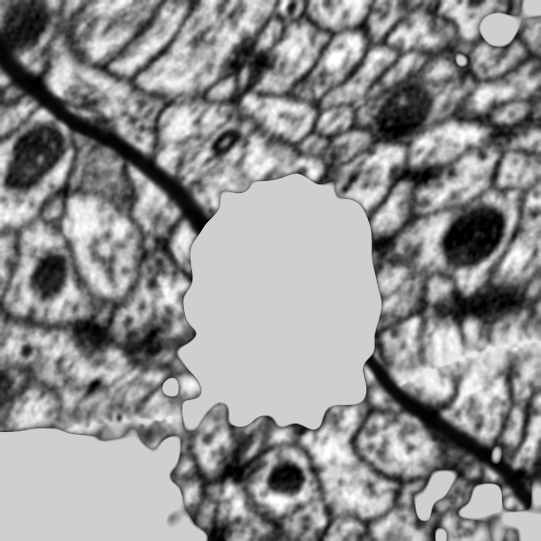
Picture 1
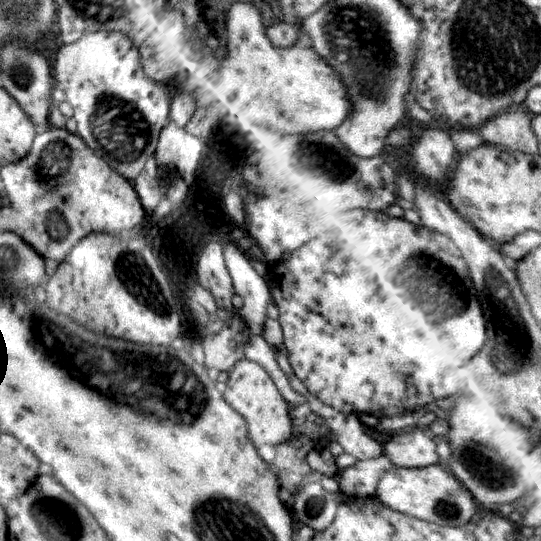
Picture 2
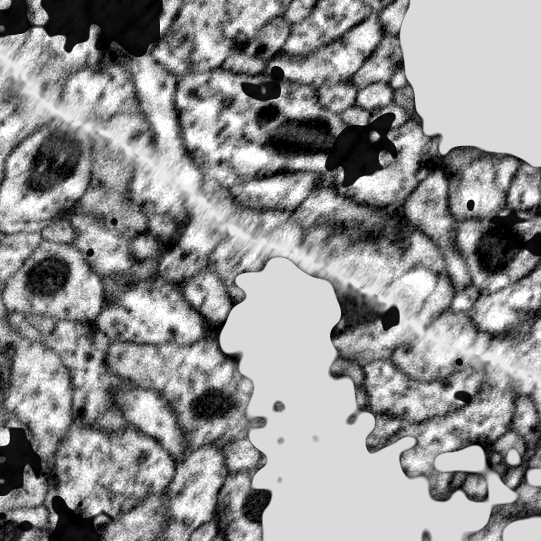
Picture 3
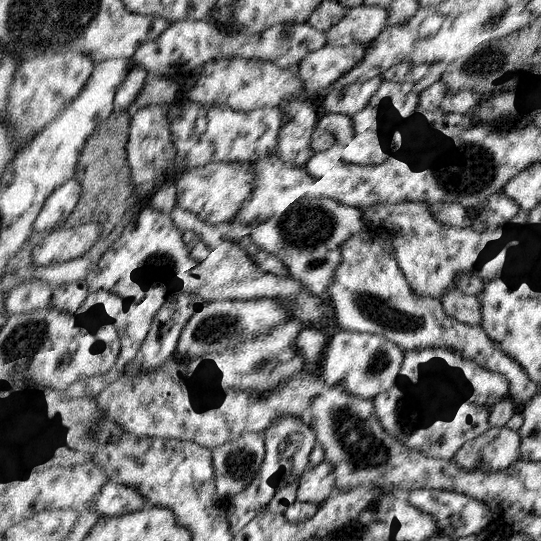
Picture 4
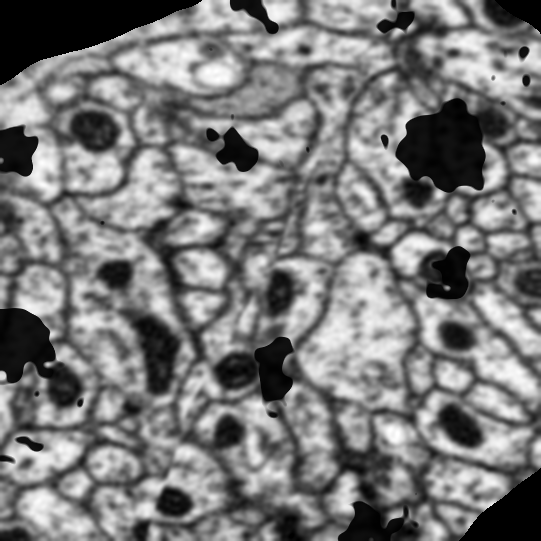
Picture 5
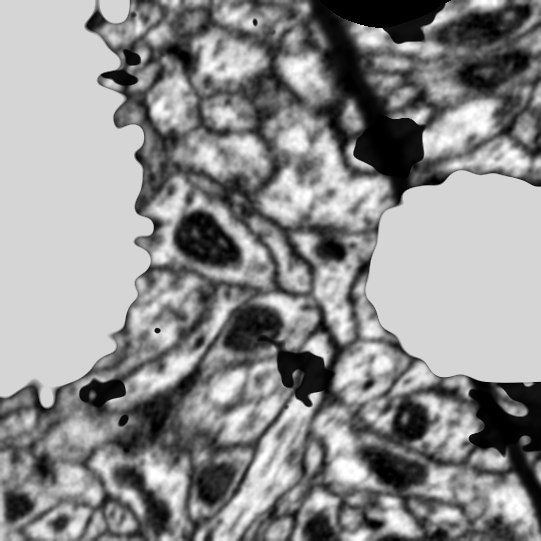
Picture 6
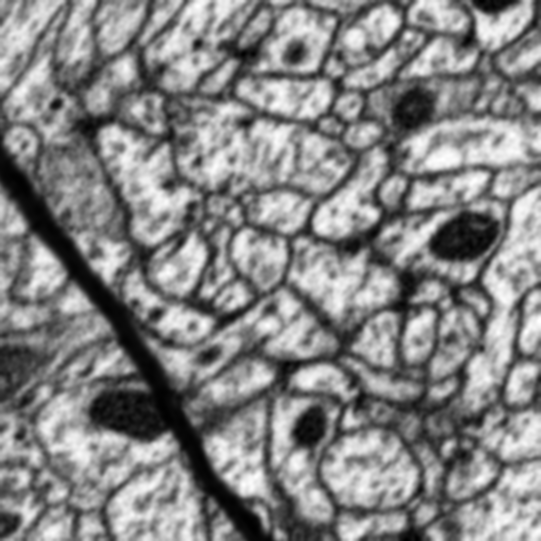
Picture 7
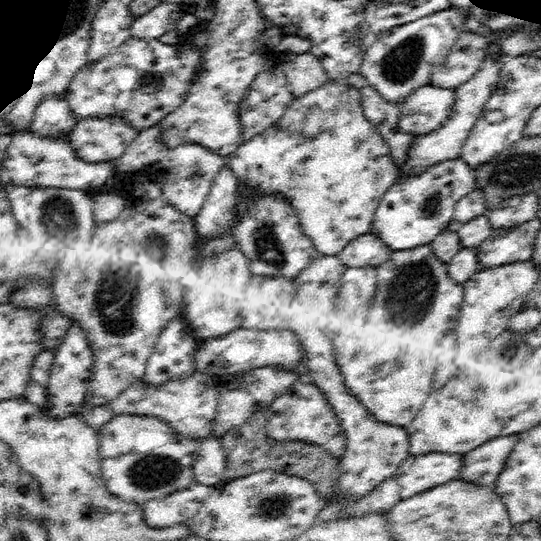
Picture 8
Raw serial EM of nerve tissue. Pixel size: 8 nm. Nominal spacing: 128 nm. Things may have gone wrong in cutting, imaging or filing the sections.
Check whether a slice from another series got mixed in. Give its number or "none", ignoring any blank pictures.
2

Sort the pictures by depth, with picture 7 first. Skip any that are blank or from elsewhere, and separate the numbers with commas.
7, 1, 3, 8, 5, 4, 6

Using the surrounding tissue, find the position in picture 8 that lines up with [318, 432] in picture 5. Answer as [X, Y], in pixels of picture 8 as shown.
[262, 86]

